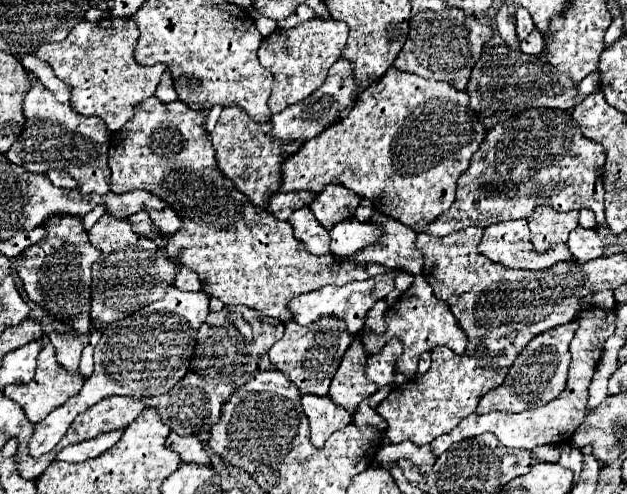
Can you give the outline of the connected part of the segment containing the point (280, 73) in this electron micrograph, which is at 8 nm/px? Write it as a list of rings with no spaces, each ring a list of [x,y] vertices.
[[[313,18],[309,22],[301,22],[293,32],[277,32],[271,38],[265,38],[259,48],[259,62],[273,74],[273,92],[269,98],[269,110],[273,114],[283,108],[305,100],[311,92],[315,92],[327,78],[327,70],[341,58],[341,52],[347,44],[347,26],[337,20],[321,20]]]

